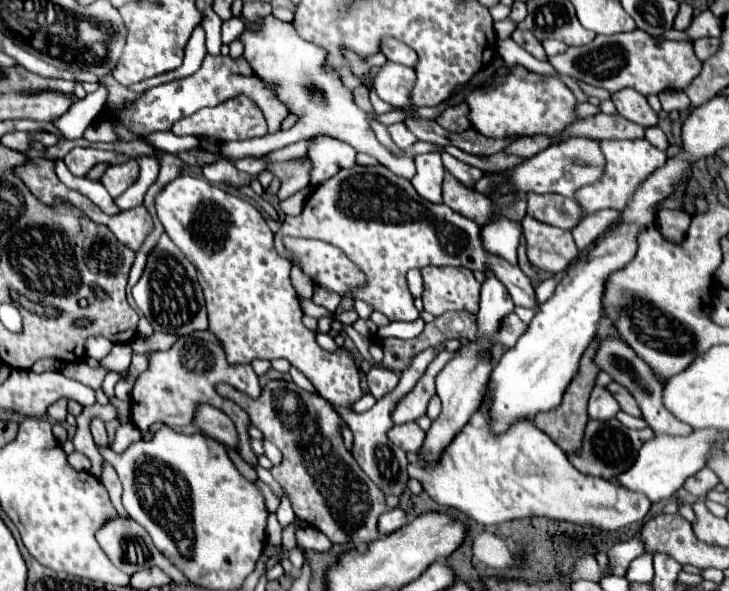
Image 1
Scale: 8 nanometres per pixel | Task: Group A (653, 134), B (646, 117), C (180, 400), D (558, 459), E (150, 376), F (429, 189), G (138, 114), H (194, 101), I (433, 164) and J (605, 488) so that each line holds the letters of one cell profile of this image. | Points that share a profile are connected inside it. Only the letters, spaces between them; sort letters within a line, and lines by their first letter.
A
B
C E
D J
F I
G H

